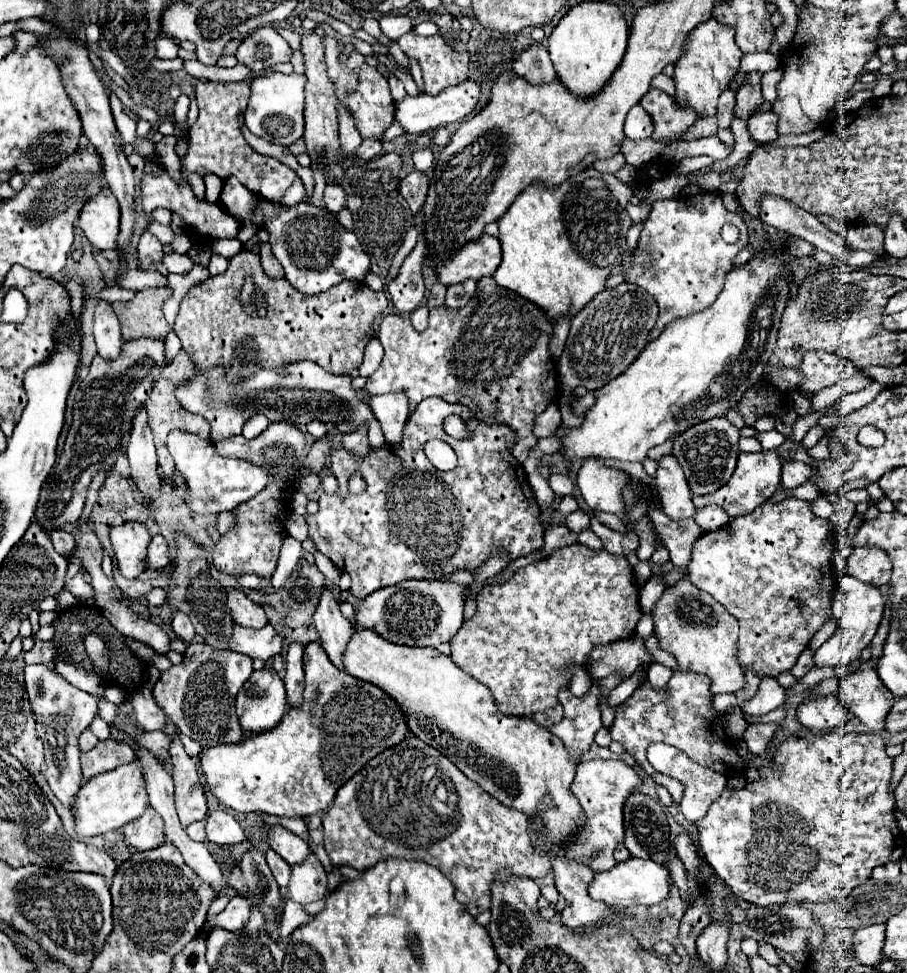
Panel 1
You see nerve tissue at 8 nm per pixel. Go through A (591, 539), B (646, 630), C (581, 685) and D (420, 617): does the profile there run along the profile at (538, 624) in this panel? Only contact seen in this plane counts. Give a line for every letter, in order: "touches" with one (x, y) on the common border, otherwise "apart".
A: touches (589, 546)
B: touches (638, 623)
C: touches (572, 673)
D: touches (456, 631)

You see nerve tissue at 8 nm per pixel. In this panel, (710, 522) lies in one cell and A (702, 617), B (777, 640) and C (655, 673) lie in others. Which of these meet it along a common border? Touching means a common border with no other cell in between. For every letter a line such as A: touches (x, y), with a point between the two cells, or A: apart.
A: apart
B: touches (718, 528)
C: apart

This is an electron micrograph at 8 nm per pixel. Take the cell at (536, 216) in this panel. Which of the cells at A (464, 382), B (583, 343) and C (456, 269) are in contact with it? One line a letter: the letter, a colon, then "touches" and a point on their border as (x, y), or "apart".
A: touches (523, 297)
B: touches (588, 301)
C: touches (501, 255)

